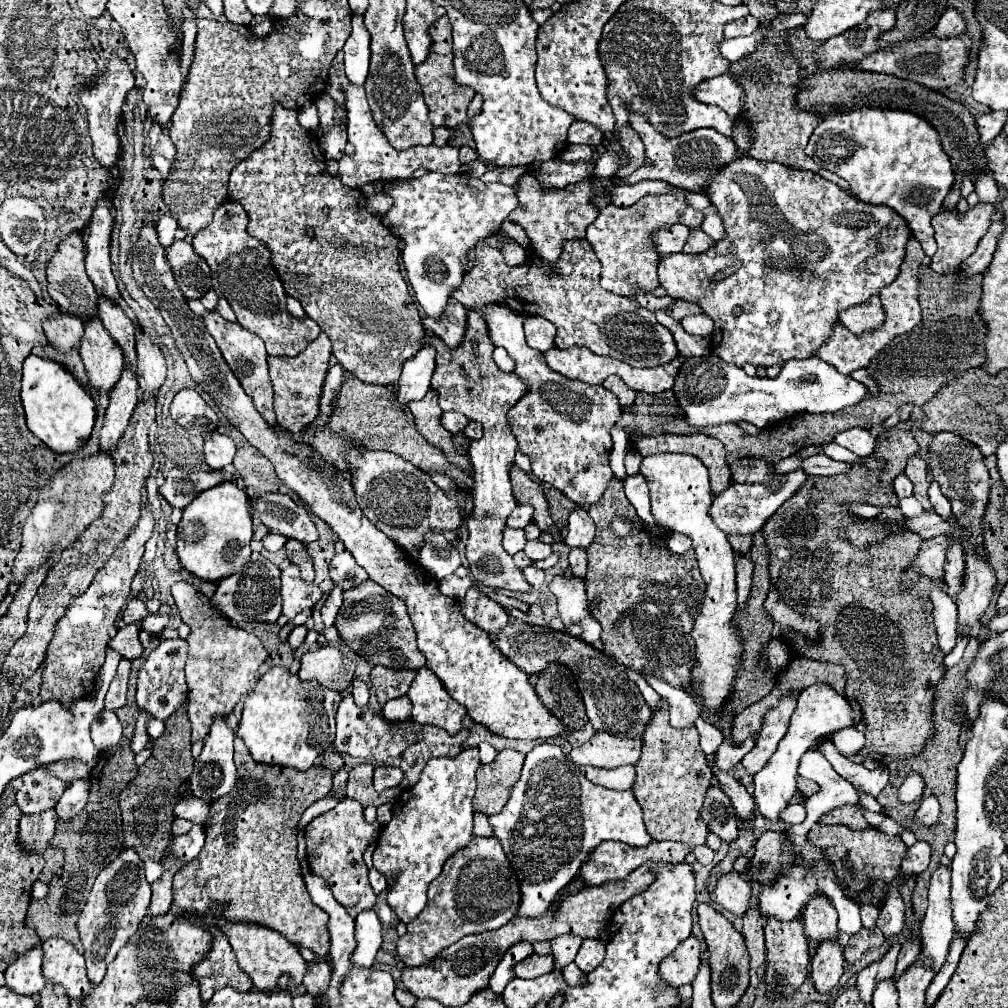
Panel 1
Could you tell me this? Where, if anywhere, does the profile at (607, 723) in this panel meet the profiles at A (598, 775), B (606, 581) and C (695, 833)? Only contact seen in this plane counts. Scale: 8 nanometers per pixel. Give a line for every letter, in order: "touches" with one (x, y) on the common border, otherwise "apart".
A: apart
B: touches (622, 666)
C: touches (648, 724)

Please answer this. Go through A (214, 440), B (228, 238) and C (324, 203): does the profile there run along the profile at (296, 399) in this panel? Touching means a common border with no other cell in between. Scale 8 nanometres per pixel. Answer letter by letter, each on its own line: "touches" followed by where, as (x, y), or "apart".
A: apart
B: touches (297, 353)
C: touches (328, 339)

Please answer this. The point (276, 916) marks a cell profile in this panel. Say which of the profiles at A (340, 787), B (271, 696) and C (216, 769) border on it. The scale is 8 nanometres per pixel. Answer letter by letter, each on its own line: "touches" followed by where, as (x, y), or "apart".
A: touches (331, 781)
B: touches (267, 763)
C: touches (235, 770)

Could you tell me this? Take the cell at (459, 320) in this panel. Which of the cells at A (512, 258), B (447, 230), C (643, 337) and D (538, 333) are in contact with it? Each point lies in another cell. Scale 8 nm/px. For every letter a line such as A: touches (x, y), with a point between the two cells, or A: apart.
A: apart
B: touches (443, 315)
C: touches (460, 302)
D: apart

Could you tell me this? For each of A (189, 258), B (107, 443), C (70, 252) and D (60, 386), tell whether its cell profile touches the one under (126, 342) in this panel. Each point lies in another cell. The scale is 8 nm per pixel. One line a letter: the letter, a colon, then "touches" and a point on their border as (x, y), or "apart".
A: apart
B: touches (129, 368)
C: touches (97, 307)
D: apart

